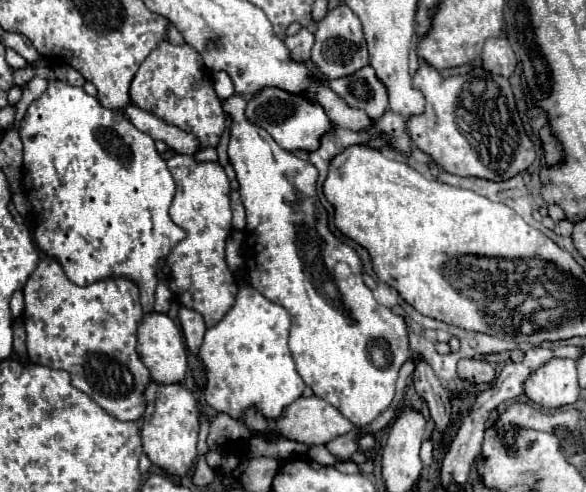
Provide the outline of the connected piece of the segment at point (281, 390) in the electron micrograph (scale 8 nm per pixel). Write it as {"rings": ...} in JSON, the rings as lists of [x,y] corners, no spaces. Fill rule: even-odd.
{"rings":[[[241,283],[233,307],[219,323],[207,329],[199,349],[207,369],[207,405],[233,419],[243,417],[247,409],[257,409],[265,419],[279,419],[285,407],[299,399],[305,389],[287,347],[289,327],[289,313],[281,305],[265,299],[251,285]]]}

